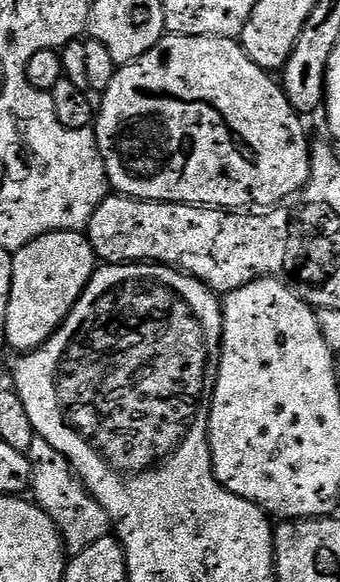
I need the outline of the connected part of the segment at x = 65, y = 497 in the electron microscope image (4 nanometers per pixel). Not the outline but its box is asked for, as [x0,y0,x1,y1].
[28,436,111,554]

